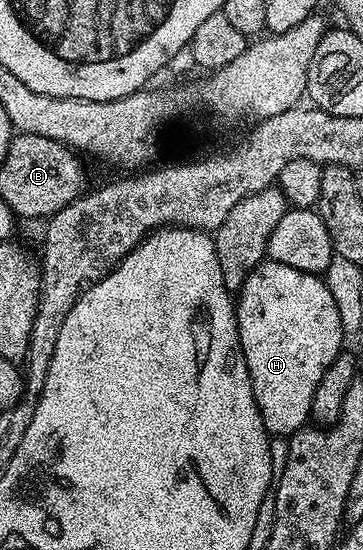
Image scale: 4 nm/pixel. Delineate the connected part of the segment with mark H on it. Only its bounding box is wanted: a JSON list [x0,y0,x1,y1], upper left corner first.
[235,258,347,438]

